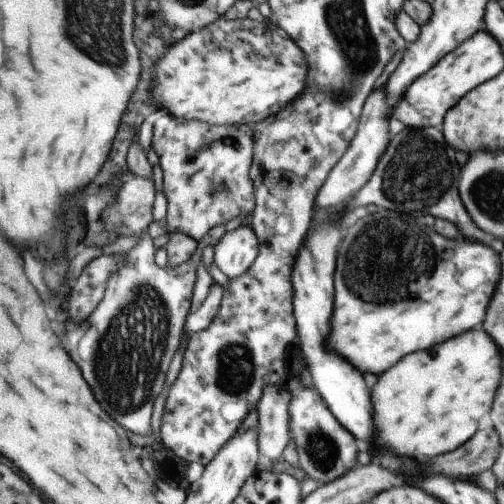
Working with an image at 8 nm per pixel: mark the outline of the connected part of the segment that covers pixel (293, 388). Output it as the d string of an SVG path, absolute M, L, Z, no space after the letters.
M291 378L288 390L293 394L293 400L289 405L291 438L297 444L300 468L307 476L317 481L322 487L345 476L353 468L357 468L360 465L357 453L362 447L357 444L351 430L345 428L339 422L339 418L333 416L333 412L325 404L325 400L315 390L307 388L299 378Z

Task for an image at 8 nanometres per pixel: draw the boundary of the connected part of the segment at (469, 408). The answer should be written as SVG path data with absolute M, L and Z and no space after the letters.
M482 328L481 332L469 330L467 334L459 334L459 338L451 338L451 342L431 346L431 350L407 354L407 358L403 358L399 366L391 366L387 374L379 374L375 388L371 388L371 400L375 408L374 422L375 426L379 426L375 444L379 442L383 450L391 450L391 454L399 454L415 462L457 449L469 436L473 437L478 432L477 422L493 408L494 396L501 379L502 352L497 342Z

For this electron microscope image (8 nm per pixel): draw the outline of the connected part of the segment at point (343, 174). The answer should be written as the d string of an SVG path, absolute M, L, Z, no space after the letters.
M384 83L381 87L369 92L369 96L363 102L359 116L359 129L357 135L350 143L346 154L339 160L339 163L331 170L325 185L319 190L316 197L315 210L335 209L341 207L350 197L357 194L361 186L371 177L373 170L380 164L380 157L385 151L390 150L391 144L388 139L388 119L391 115L391 106L384 98Z

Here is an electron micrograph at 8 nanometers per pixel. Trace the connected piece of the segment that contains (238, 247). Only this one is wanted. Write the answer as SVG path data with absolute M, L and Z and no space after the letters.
M247 226L225 232L215 246L214 264L228 279L245 275L254 266L261 249L254 228Z

